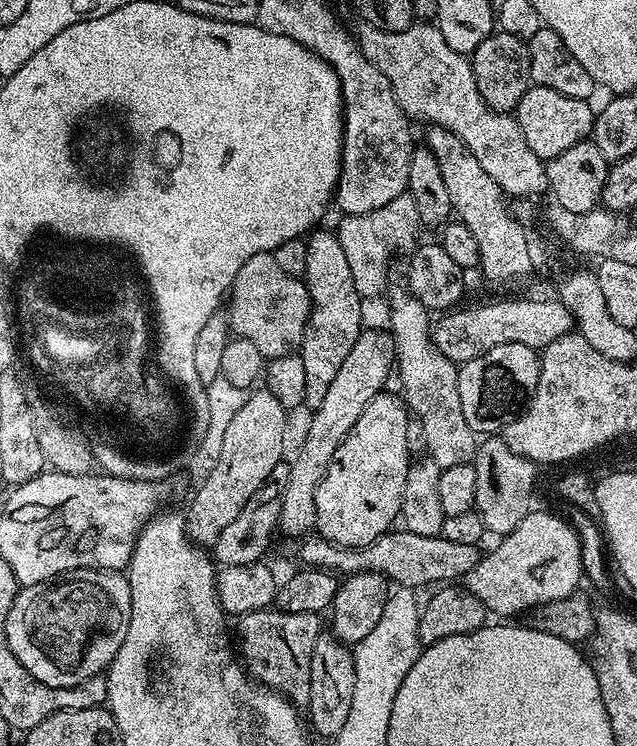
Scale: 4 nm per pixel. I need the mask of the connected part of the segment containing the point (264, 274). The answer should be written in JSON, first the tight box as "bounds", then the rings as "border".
{"bounds":[226,252,311,358],"border":[[[270,252],[254,254],[254,258],[247,260],[232,280],[226,300],[231,335],[254,342],[265,358],[286,356],[299,349],[311,309],[310,294],[303,279],[286,274],[286,270],[280,269],[278,262],[274,262]]]}

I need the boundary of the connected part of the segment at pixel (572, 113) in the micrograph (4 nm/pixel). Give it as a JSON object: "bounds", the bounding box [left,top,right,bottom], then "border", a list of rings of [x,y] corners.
{"bounds":[514,86,594,162],"border":[[[530,86],[526,94],[522,94],[518,106],[514,109],[514,115],[518,126],[522,126],[522,135],[526,137],[530,150],[534,150],[540,160],[547,162],[570,150],[570,146],[591,137],[594,119],[592,106],[586,100],[566,98],[566,94],[558,94],[558,90]]]}

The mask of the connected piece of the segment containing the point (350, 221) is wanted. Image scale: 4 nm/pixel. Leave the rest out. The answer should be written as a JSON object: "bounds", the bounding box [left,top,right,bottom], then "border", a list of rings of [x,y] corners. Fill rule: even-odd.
{"bounds":[334,195,422,298],"border":[[[415,195],[399,196],[394,198],[394,202],[386,202],[386,206],[381,206],[378,210],[370,210],[370,214],[344,216],[341,221],[340,225],[335,225],[334,231],[342,250],[346,253],[346,263],[350,266],[350,275],[354,277],[354,286],[358,290],[358,294],[361,298],[368,298],[368,296],[383,297],[390,284],[388,281],[388,263],[391,262],[392,255],[399,248],[406,247],[415,238],[416,231],[421,231],[422,228],[416,209]]]}

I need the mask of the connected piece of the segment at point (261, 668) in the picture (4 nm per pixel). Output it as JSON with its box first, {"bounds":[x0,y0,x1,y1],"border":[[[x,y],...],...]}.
{"bounds":[238,610,322,702],"border":[[[265,610],[263,612],[248,612],[239,617],[240,644],[238,640],[238,652],[242,657],[242,663],[251,679],[258,684],[264,684],[268,688],[274,688],[277,692],[287,696],[293,702],[307,701],[310,694],[310,658],[312,657],[312,641],[322,635],[320,628],[321,617],[317,614],[290,614],[279,610]]]}

